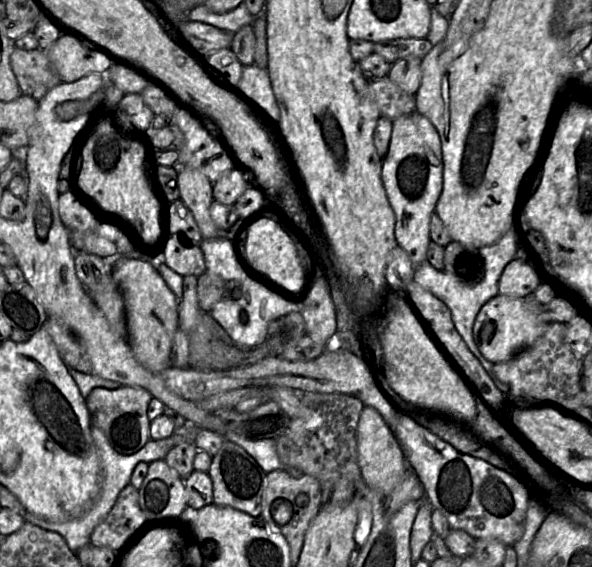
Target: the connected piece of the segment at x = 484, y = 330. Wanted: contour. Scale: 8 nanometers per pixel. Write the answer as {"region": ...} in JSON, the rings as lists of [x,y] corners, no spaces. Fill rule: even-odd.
{"region":[[[497,295],[479,310],[473,324],[473,340],[480,353],[491,363],[511,359],[530,347],[544,332],[547,323],[541,320],[541,305],[532,296],[516,298]]]}

